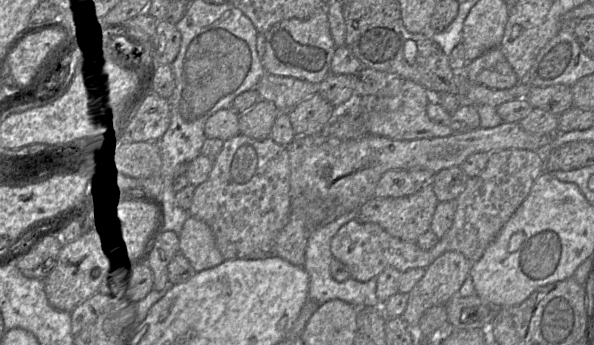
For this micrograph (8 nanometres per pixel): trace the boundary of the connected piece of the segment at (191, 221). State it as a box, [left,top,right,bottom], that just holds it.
[179,216,225,272]

